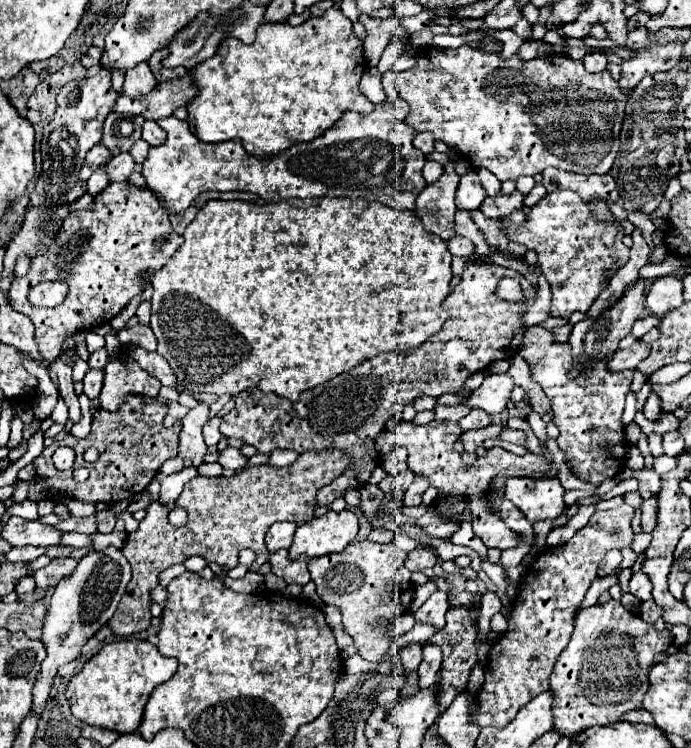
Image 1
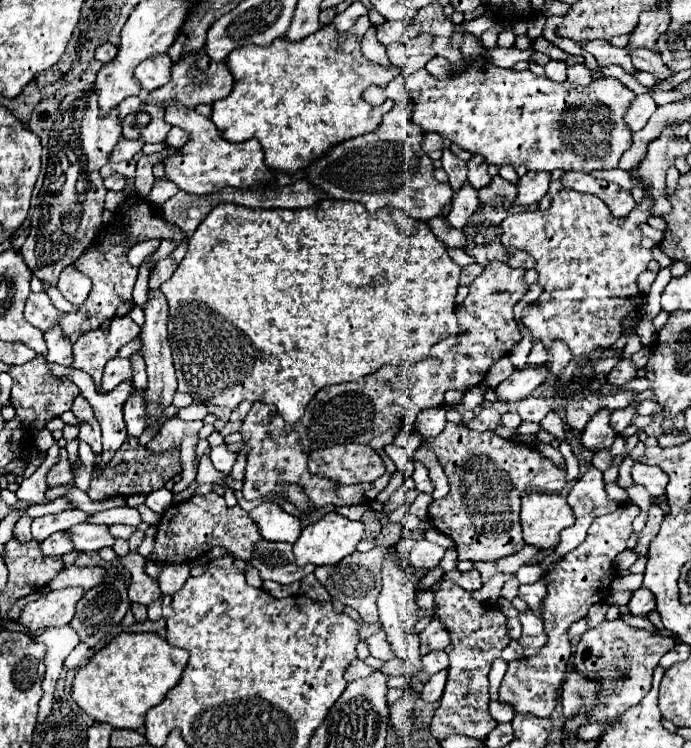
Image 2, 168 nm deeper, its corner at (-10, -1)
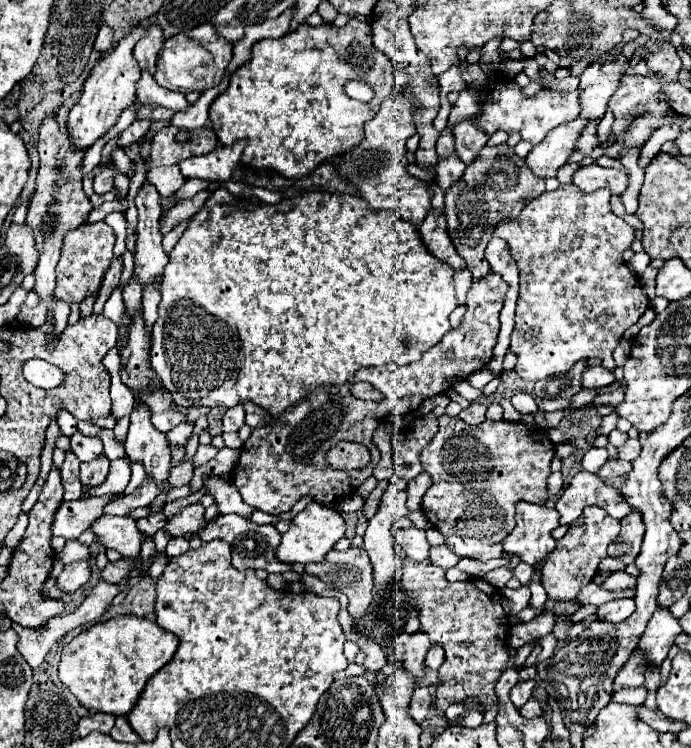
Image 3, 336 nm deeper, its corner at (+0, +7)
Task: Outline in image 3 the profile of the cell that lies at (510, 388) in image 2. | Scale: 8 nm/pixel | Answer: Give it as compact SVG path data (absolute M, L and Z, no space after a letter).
M559 186L555 192L543 192L537 200L531 200L517 216L517 220L509 220L509 224L499 224L495 228L495 234L499 238L503 238L507 244L509 244L509 252L511 252L511 258L515 260L517 268L519 268L519 278L521 278L521 292L519 292L519 300L517 300L517 310L515 310L515 330L511 334L511 350L513 354L517 354L517 376L523 378L523 380L531 380L531 382L537 382L537 380L545 380L545 378L551 378L551 376L559 376L559 374L565 374L573 368L573 364L577 360L585 360L585 358L601 358L603 360L603 366L607 370L615 370L615 360L613 360L613 350L617 348L619 340L623 338L623 332L633 326L641 316L643 312L649 308L647 304L647 296L641 288L641 282L635 280L637 276L629 270L627 262L621 258L621 254L631 246L633 242L633 228L617 218L613 212L611 212L611 206L609 206L609 190L601 188L601 190L595 190L591 194L585 194L581 192L577 186Z

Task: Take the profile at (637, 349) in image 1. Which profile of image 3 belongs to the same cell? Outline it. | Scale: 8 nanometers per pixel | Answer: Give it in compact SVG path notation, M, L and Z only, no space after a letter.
M593 366L593 368L587 368L581 376L581 386L583 388L605 388L609 386L611 382L615 380L613 372L605 372L605 368L601 366Z

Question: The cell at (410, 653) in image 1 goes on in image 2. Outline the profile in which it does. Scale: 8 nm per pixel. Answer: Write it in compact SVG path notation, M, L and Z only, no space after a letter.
M435 650L435 652L429 652L425 656L421 656L421 664L423 664L423 672L425 674L437 674L439 670L447 668L447 654L441 652L441 650Z

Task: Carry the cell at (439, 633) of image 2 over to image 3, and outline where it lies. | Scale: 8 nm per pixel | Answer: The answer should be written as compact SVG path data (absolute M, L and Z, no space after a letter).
M417 632L417 634L407 634L405 636L405 656L403 656L403 664L405 670L411 674L411 678L415 680L415 684L425 676L425 654L431 648L431 640L425 632Z

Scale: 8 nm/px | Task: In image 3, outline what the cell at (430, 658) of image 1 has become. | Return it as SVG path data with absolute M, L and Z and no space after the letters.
M417 686L415 692L413 692L413 696L411 696L411 704L409 704L409 714L411 714L411 718L413 718L417 724L423 724L427 712L429 712L429 706L431 706L429 690Z

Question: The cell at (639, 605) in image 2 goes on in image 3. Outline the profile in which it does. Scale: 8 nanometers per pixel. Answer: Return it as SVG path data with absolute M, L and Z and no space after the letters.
M627 598L627 600L613 600L613 602L607 602L603 606L597 608L595 612L595 618L601 620L601 622L623 622L625 618L629 618L629 614L635 612L635 600L633 598Z

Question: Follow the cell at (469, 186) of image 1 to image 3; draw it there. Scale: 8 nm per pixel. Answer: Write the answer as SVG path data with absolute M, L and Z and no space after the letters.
M467 118L459 124L453 126L453 136L455 136L455 152L463 158L465 164L471 164L477 158L477 152L487 144L489 134L477 128L473 118Z

